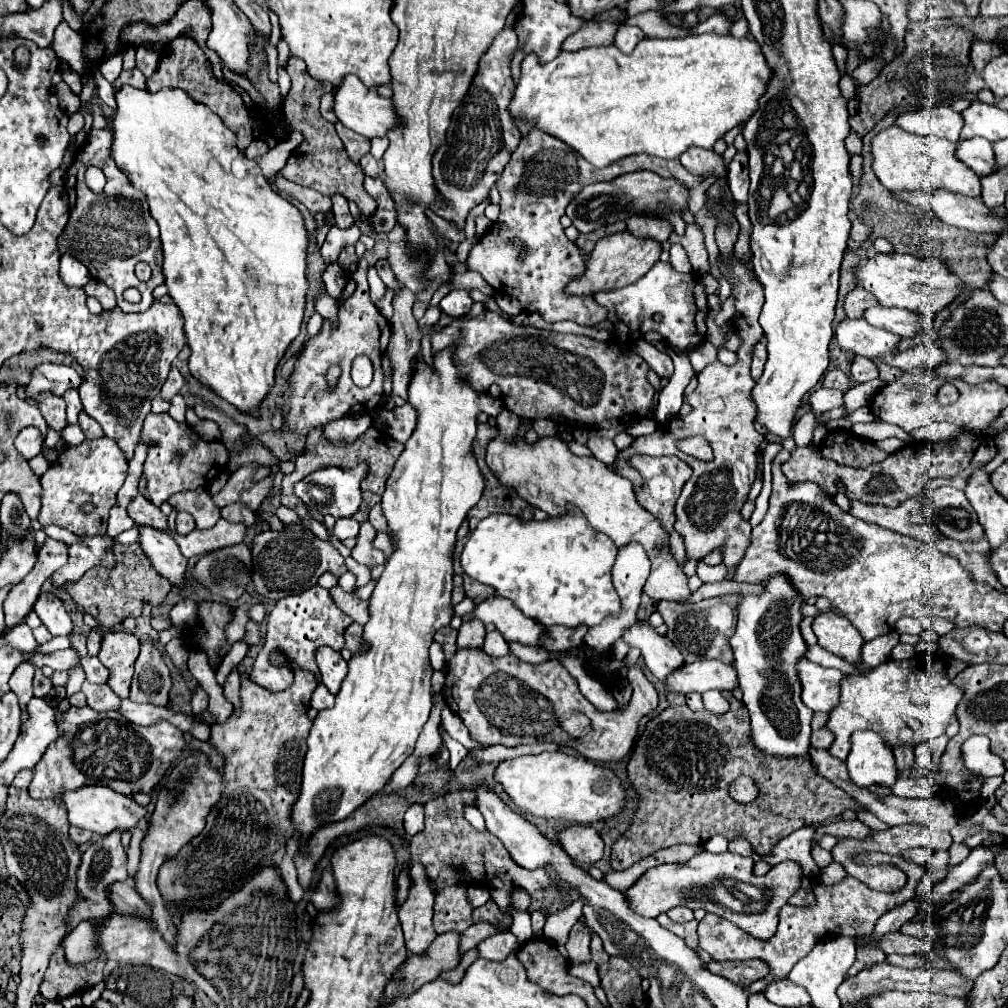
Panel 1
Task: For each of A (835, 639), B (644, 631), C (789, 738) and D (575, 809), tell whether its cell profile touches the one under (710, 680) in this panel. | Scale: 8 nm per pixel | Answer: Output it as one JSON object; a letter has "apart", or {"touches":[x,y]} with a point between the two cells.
{"A":"apart","B":{"touches":[673,670]},"C":{"touches":[736,674]},"D":"apart"}

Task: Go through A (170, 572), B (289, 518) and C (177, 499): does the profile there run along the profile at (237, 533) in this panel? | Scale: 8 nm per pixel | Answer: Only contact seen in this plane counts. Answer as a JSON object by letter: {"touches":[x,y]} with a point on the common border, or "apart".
{"A":{"touches":[178,547]},"B":"apart","C":{"touches":[208,527]}}

